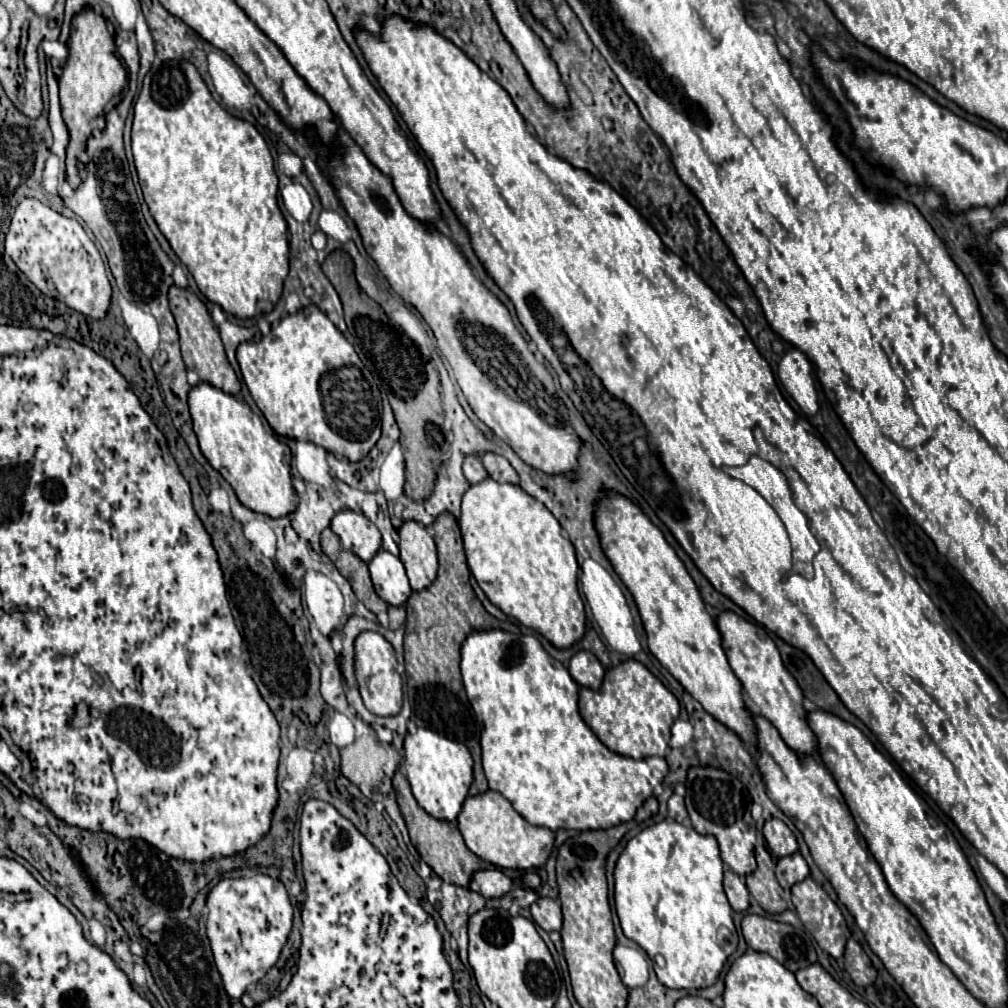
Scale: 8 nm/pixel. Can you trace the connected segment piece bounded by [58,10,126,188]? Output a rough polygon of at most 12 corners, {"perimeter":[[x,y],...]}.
{"perimeter":[[104,16],[72,18],[58,78],[68,184],[92,120],[122,100],[126,70]]}

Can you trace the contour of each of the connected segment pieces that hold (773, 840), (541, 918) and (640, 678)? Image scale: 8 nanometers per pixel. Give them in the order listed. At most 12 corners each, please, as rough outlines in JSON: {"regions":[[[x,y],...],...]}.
{"regions":[[[780,818],[766,820],[764,838],[778,858],[798,850],[796,836]],[[538,898],[530,906],[534,922],[554,932],[562,928],[560,904]],[[636,660],[580,688],[606,748],[666,754],[676,696]]]}

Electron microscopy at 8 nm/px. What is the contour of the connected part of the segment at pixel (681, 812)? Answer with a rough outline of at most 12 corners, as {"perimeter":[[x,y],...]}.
{"perimeter":[[678,794],[668,800],[668,816],[676,822],[688,822],[684,800]]}

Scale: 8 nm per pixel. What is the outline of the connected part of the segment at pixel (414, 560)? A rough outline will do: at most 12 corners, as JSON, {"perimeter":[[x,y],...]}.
{"perimeter":[[426,526],[398,528],[400,560],[412,590],[436,578],[436,546]]}

